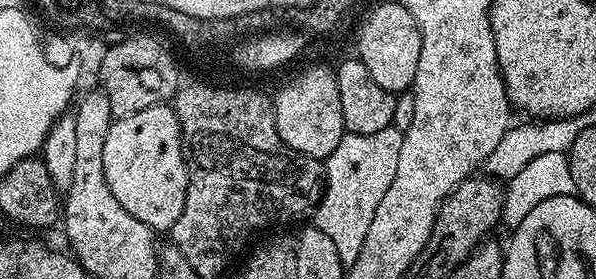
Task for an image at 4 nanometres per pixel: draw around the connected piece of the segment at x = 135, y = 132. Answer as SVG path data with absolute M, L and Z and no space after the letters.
M162 104L114 120L109 125L107 140L103 143L103 172L107 176L107 188L111 188L111 196L115 196L115 200L119 200L119 204L123 204L123 208L135 216L135 220L147 224L154 232L172 231L175 220L179 220L183 212L189 183L189 170L185 166L185 151L181 149L181 125L176 109L172 105Z

